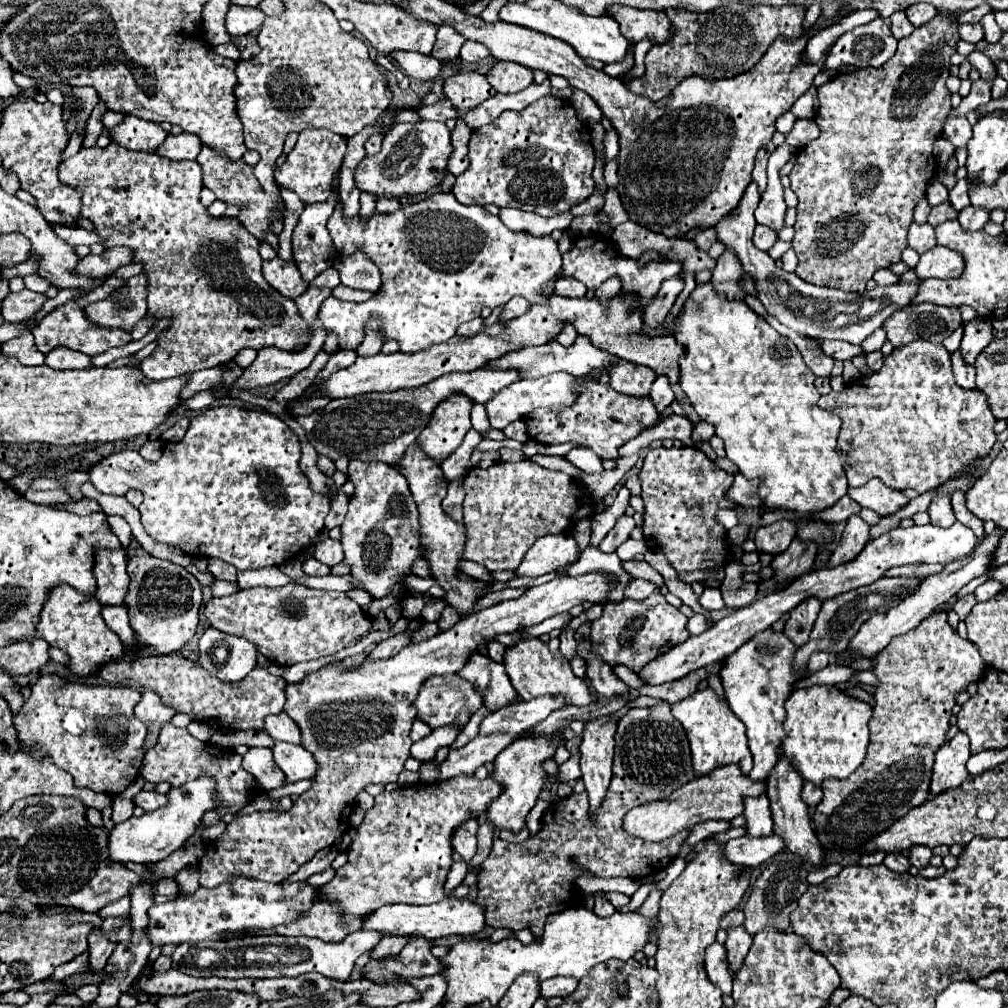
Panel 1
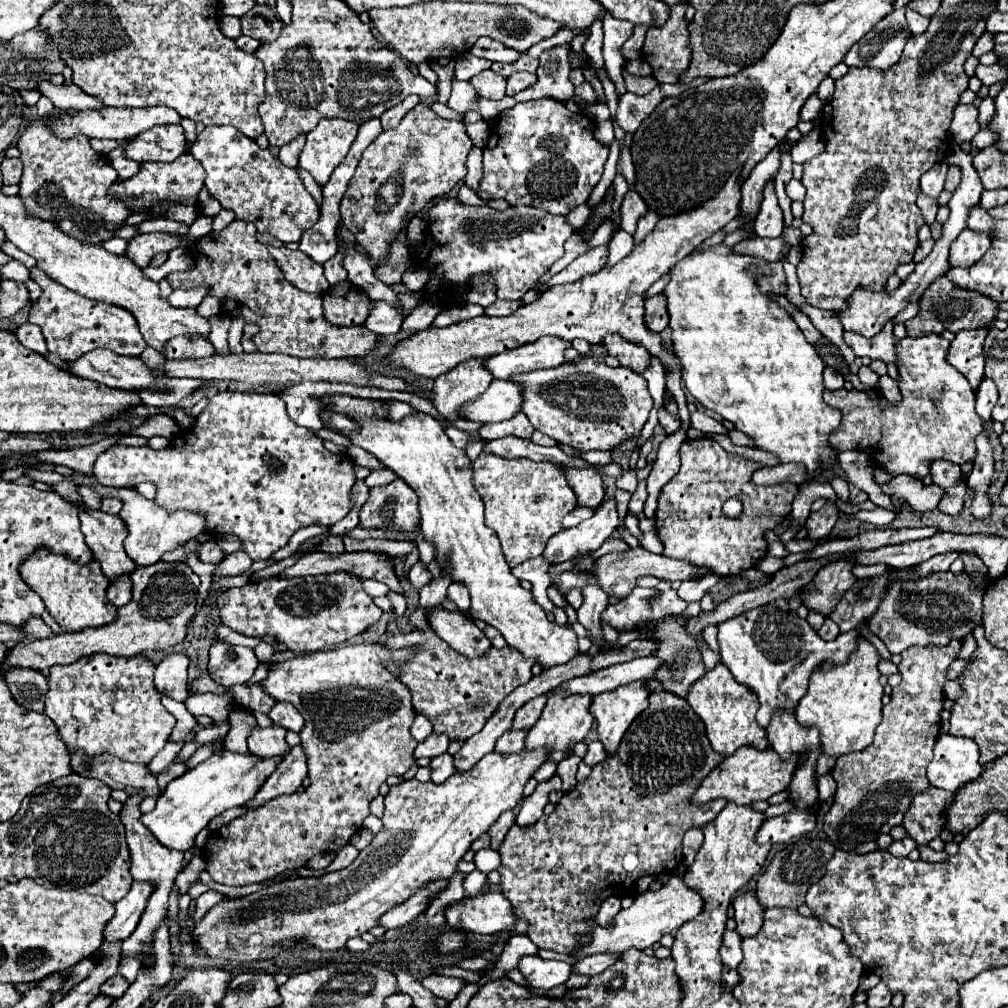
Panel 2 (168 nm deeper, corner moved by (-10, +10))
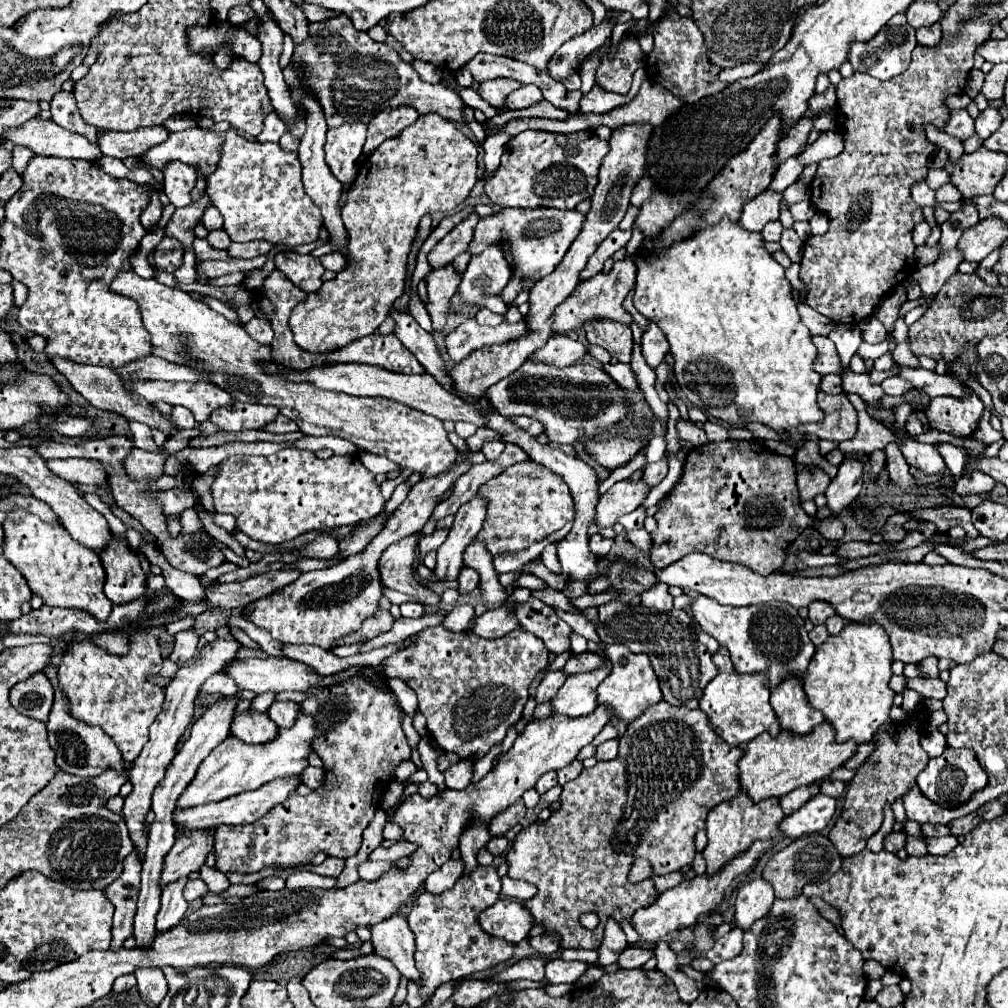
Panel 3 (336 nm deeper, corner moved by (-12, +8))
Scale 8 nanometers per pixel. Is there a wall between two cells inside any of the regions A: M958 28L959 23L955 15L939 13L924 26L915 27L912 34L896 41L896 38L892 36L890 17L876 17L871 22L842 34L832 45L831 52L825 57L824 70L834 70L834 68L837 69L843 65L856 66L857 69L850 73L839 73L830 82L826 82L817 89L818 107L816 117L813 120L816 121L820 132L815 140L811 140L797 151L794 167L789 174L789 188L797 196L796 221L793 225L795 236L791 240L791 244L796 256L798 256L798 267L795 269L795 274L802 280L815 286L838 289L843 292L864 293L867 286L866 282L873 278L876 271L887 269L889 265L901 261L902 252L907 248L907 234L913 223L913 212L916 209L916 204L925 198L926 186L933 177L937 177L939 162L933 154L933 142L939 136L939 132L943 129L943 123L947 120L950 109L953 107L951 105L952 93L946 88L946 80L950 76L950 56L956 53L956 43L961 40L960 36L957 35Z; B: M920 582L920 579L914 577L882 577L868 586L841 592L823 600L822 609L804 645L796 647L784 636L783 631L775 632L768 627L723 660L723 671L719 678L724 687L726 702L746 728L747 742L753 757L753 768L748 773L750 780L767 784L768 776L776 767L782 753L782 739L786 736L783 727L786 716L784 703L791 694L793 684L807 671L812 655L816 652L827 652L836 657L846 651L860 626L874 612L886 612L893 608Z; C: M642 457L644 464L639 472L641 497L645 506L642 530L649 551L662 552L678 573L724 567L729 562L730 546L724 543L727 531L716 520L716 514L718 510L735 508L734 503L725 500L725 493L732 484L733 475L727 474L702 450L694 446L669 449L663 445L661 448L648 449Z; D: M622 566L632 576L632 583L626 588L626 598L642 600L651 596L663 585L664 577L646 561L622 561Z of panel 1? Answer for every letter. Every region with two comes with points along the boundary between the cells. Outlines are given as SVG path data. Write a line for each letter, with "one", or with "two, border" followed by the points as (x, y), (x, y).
A: two, border (897, 41), (894, 52), (882, 65), (877, 67), (868, 65), (857, 69)
B: two, border (797, 647), (793, 653), (791, 666), (801, 676)
C: one
D: two, border (633, 579), (647, 579), (657, 589)

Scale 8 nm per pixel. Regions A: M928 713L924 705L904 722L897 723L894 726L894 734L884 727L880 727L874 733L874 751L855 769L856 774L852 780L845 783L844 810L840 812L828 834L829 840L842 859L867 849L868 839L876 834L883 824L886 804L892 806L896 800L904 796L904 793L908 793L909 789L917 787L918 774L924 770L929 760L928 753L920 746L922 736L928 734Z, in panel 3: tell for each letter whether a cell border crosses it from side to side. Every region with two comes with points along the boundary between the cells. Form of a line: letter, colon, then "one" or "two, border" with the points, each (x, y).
A: one

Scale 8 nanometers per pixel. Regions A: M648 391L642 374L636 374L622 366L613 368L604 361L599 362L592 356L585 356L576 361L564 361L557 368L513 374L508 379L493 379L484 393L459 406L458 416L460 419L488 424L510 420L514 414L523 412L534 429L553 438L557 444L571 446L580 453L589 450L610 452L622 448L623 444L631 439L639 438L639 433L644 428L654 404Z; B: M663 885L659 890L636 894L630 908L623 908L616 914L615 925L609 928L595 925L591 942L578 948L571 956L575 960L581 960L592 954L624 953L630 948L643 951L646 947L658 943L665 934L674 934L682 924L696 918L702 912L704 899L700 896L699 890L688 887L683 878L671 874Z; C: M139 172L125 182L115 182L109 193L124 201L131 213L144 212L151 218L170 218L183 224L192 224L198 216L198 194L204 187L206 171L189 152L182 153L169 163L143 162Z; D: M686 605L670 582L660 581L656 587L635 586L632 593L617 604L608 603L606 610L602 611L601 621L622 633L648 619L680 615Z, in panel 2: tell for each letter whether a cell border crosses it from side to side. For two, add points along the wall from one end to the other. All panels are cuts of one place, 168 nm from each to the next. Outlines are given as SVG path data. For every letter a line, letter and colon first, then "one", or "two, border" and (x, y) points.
A: two, border (507, 379), (514, 381), (521, 388), (521, 405), (519, 407), (521, 411)
B: one
C: one
D: one

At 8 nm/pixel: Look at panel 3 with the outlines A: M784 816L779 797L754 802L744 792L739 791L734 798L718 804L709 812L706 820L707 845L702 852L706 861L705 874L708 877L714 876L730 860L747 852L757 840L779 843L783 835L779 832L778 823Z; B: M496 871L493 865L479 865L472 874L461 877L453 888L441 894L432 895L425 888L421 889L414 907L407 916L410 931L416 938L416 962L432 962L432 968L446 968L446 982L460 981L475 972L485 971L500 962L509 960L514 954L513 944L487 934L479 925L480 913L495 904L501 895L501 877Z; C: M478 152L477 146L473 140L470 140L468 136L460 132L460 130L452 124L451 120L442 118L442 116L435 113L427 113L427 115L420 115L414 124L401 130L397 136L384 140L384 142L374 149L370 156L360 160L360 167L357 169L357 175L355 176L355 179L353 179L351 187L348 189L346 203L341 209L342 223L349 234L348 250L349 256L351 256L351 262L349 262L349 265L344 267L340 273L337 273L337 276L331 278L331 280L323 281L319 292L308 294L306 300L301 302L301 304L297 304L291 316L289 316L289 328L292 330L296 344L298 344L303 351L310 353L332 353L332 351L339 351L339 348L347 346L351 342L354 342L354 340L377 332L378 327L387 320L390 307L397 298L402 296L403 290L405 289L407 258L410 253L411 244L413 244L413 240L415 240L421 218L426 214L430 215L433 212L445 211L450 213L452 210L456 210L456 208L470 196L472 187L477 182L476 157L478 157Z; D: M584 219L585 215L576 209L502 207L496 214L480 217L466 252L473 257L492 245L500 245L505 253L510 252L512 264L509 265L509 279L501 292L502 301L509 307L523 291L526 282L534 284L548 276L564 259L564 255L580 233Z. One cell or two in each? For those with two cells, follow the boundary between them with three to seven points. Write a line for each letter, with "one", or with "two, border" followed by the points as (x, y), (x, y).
A: one
B: one
C: one
D: one

